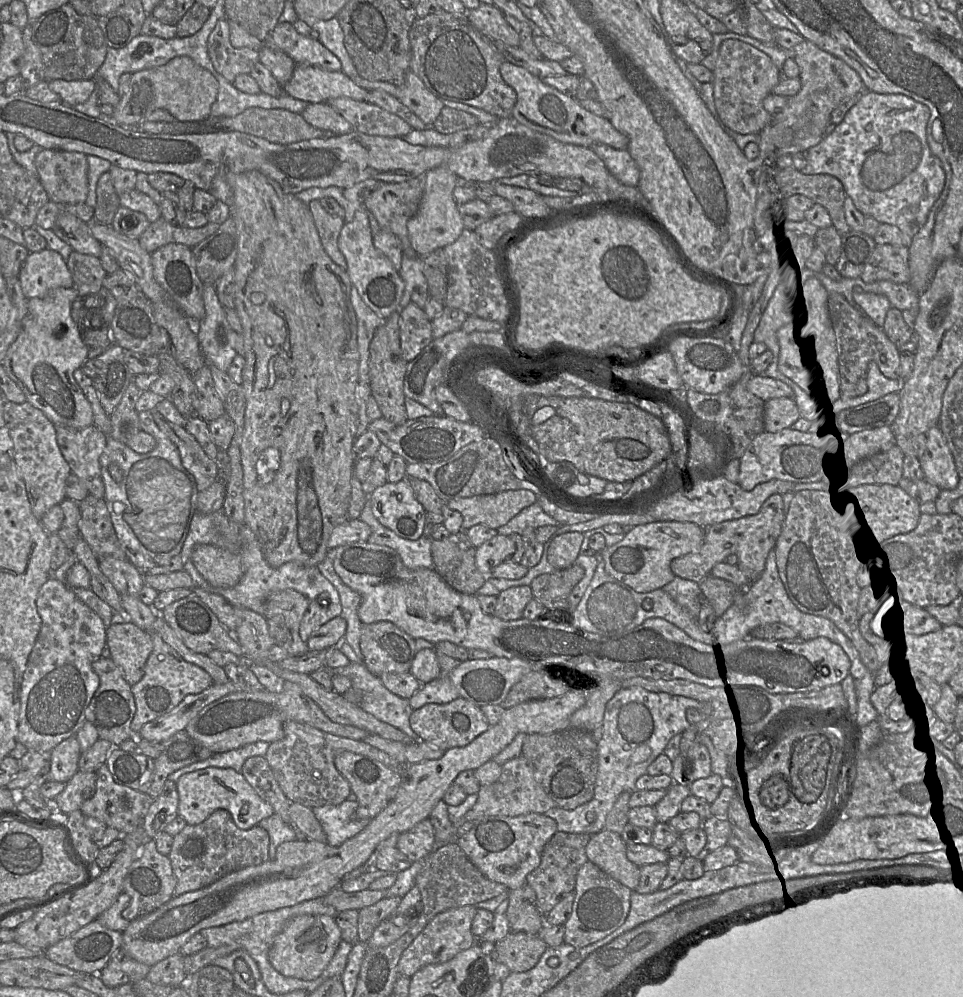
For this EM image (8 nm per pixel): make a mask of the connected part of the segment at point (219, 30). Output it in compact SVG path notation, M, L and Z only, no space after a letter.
M218 20L208 37L207 52L217 73L232 83L237 75L249 74L259 62L259 50L235 48L229 35L228 20Z

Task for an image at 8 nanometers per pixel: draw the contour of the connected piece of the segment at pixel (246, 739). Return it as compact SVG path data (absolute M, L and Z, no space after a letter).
M285 681L283 691L239 691L226 695L206 706L186 726L186 733L215 753L223 753L258 741L272 743L284 737L283 724L296 721L330 734L362 741L369 733L352 725L329 719L322 709L296 683Z

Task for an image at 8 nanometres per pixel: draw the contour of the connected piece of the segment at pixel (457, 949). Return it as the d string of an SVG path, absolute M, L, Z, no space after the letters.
M474 905L449 909L437 914L402 953L398 963L399 975L412 977L429 964L443 963L477 942L472 933L472 921L476 913Z

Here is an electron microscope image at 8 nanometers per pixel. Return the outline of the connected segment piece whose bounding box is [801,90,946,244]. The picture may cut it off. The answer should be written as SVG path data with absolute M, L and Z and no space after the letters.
M866 90L834 130L805 152L807 165L801 172L836 177L860 212L873 217L880 224L897 226L910 244L916 235L912 227L925 224L929 211L943 191L946 179L941 161L931 152L927 143L926 129L930 114L926 105L906 95L879 94Z

